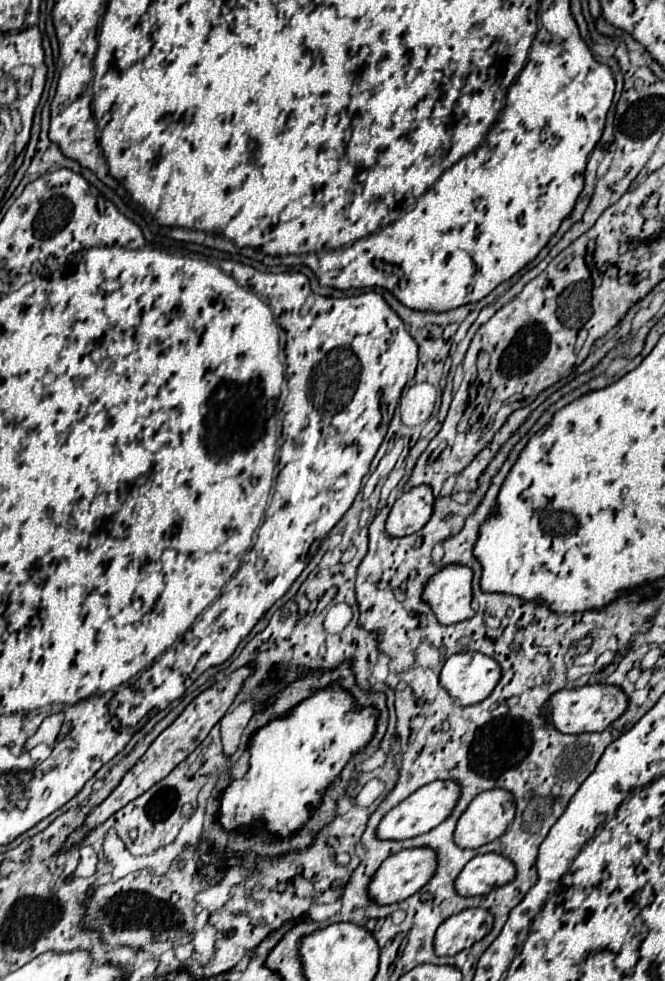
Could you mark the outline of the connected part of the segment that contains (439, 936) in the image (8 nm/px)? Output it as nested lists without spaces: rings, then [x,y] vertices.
[[[466,908],[444,920],[434,938],[438,956],[454,956],[482,940],[492,928],[492,916],[484,908]]]

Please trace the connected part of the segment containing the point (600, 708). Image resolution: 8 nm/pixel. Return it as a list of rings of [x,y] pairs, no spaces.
[[[592,684],[592,686],[554,692],[544,704],[540,714],[548,722],[552,722],[552,726],[562,734],[582,734],[582,732],[602,732],[606,726],[610,726],[616,718],[624,714],[626,706],[628,706],[628,698],[620,688],[608,684],[604,686]]]

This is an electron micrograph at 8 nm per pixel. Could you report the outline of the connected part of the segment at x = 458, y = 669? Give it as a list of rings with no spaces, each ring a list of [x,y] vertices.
[[[460,652],[444,662],[440,686],[462,706],[484,700],[500,682],[500,666],[480,652]]]

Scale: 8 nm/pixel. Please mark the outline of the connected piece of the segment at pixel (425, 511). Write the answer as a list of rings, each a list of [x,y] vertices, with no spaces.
[[[416,486],[404,492],[388,514],[386,532],[394,538],[402,538],[422,530],[432,516],[432,500],[434,496],[428,486]]]

